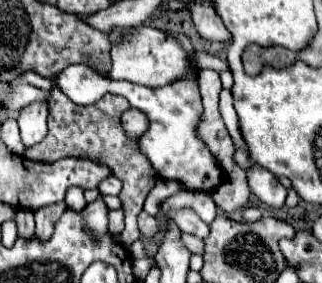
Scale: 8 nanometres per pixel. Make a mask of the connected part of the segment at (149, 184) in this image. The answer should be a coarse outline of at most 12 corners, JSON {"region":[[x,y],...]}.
{"region":[[60,89],[47,104],[48,135],[24,157],[82,157],[122,181],[122,247],[140,239],[136,217],[158,179],[106,95],[74,105]]}

